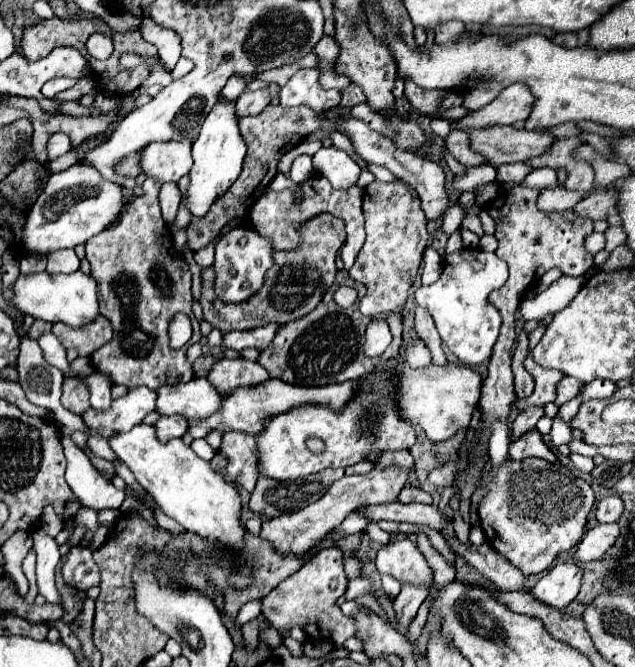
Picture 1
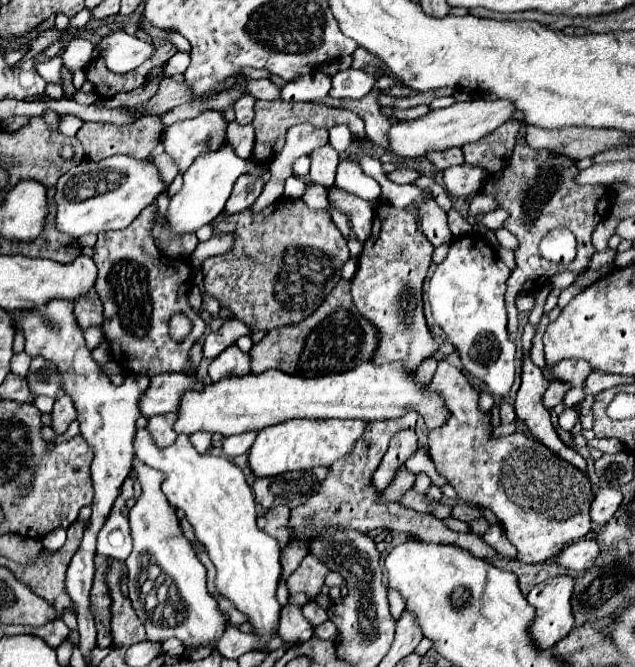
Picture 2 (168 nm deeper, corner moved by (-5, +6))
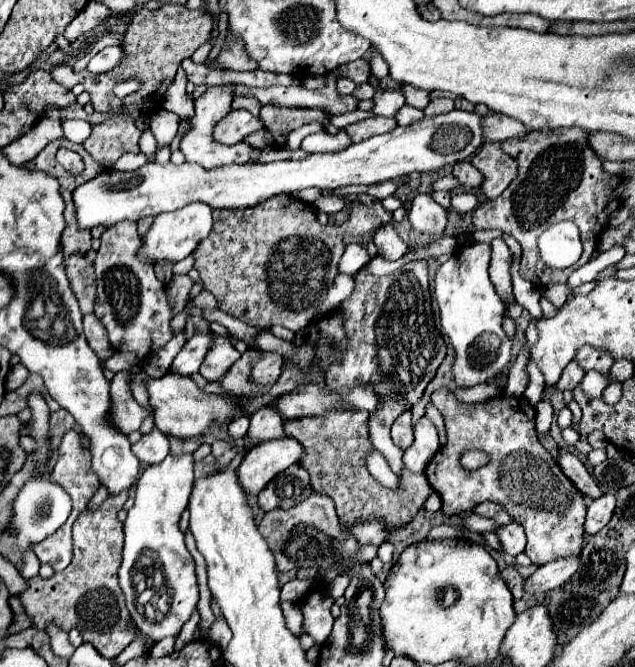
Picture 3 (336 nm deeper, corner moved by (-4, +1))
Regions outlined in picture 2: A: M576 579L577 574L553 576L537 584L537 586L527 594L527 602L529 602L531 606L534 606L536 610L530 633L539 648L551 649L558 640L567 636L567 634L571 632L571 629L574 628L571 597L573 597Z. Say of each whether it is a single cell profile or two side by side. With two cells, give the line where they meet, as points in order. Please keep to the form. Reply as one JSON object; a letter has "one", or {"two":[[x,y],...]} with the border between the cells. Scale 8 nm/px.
{"A":"one"}

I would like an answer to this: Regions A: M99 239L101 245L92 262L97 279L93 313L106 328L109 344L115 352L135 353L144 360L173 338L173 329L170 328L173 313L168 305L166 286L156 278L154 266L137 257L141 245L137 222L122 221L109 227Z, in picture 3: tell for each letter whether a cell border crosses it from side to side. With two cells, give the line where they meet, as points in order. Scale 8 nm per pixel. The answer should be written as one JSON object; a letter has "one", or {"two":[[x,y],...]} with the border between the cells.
{"A":"one"}

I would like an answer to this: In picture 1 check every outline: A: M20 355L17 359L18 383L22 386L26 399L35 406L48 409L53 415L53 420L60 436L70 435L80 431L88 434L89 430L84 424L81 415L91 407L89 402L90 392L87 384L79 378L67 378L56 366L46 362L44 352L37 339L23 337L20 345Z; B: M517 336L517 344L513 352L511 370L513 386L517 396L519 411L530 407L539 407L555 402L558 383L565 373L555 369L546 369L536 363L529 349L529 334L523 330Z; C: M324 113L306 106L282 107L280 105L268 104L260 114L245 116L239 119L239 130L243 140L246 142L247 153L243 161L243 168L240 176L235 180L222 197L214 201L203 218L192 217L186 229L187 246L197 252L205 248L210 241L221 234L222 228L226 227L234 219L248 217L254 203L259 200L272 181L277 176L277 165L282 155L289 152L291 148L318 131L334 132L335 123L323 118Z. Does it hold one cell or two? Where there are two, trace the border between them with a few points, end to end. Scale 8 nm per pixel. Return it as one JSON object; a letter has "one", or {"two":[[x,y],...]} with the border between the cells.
{"A":{"two":[[65,377],[62,383],[60,402],[65,408],[80,415]]},"B":{"two":[[530,355],[525,358],[524,366],[534,380],[534,389],[529,395],[516,400]]},"C":"one"}

